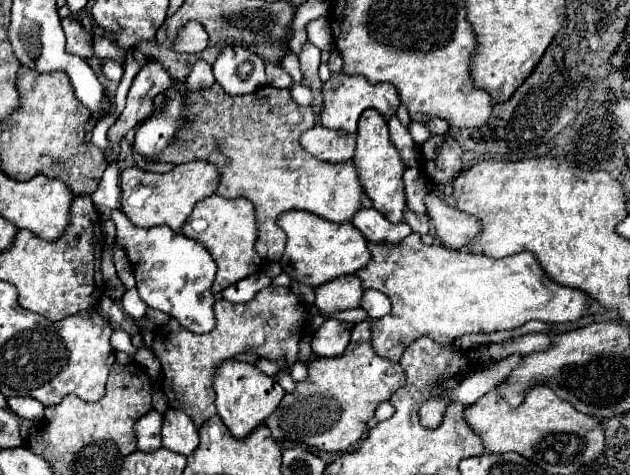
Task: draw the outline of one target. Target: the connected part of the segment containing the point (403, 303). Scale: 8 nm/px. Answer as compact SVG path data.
M411 233L403 239L403 243L367 243L371 247L371 261L365 269L357 271L363 289L379 289L391 299L391 311L371 321L371 341L377 355L399 361L401 353L409 343L417 341L421 335L429 335L441 345L451 345L457 337L467 333L495 333L505 329L517 329L531 319L543 323L569 323L581 319L589 309L589 299L577 289L563 287L553 283L537 263L537 259L529 253L517 253L503 259L491 259L487 255L461 253L443 245L425 245L421 243L417 233Z

